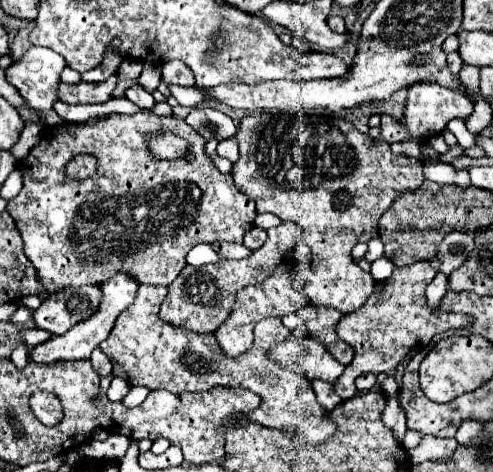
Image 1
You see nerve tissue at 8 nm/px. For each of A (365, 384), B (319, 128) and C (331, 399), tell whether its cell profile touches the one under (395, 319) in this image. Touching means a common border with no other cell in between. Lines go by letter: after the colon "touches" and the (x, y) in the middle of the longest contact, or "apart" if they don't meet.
A: touches (360, 375)
B: touches (364, 301)
C: touches (337, 393)

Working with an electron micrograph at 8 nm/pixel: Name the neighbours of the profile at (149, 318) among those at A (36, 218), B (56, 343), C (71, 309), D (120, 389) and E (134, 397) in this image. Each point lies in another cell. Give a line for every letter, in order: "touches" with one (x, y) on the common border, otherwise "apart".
A: touches (153, 284)
B: touches (118, 315)
C: apart
D: touches (124, 379)
E: touches (142, 385)

